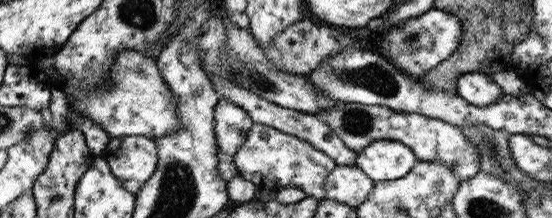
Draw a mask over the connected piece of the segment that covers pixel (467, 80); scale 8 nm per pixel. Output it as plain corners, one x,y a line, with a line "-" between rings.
470,73
458,76
457,94
474,106
488,106
503,94
501,86
483,73

